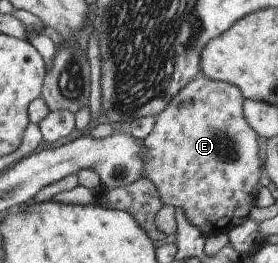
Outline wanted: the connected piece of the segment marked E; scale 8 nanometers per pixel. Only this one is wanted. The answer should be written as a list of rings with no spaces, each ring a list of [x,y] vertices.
[[[195,75],[155,117],[151,133],[142,141],[144,175],[151,181],[159,202],[181,209],[187,223],[199,230],[204,238],[227,234],[243,222],[254,207],[257,185],[261,177],[262,159],[255,131],[243,118],[244,98],[239,89],[226,82],[217,82]]]

